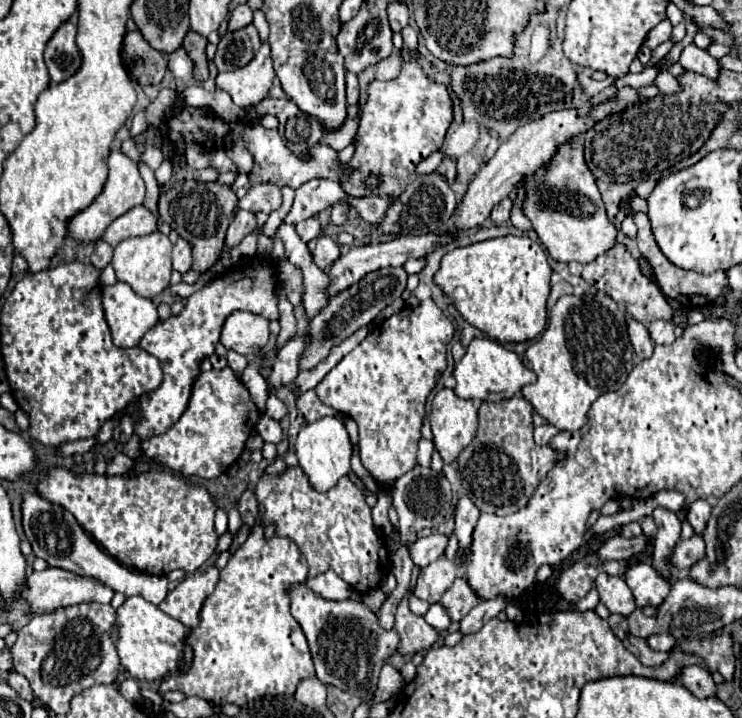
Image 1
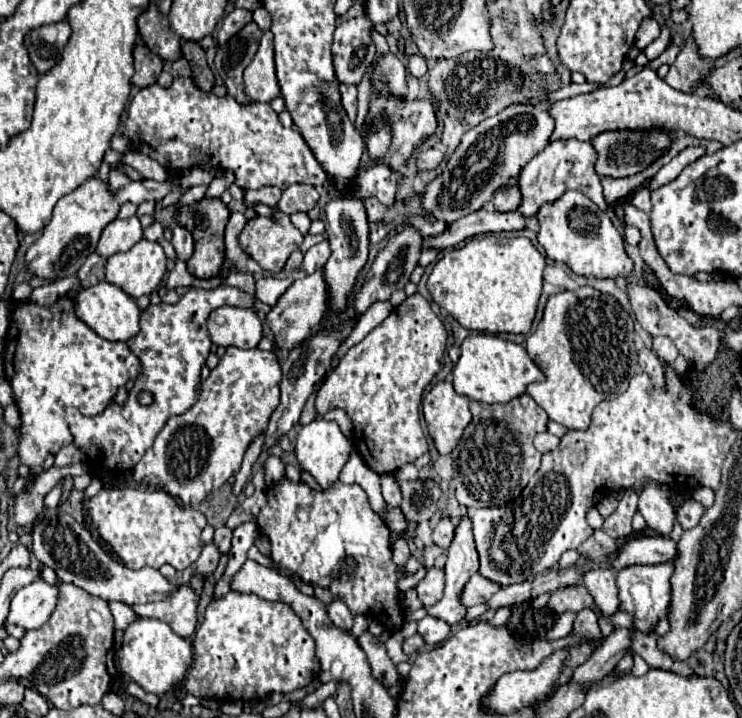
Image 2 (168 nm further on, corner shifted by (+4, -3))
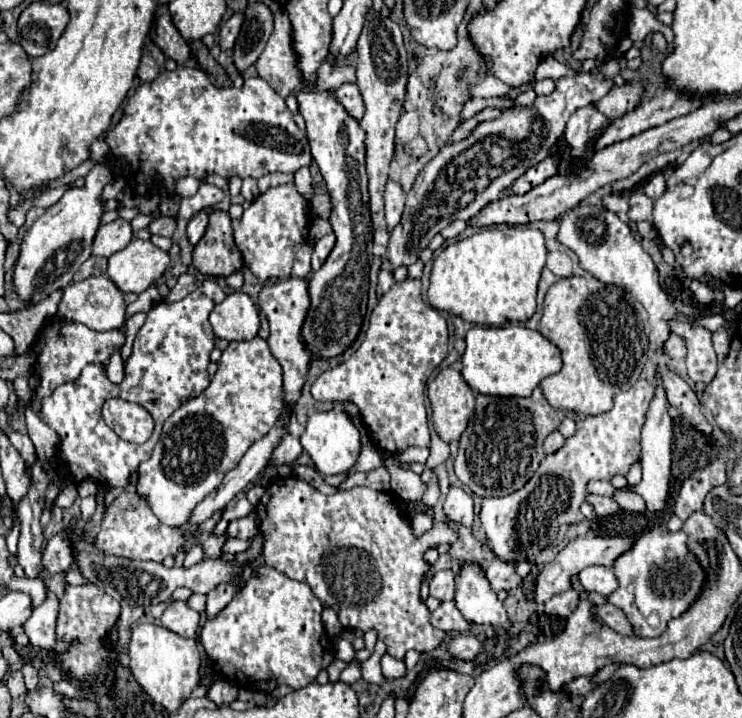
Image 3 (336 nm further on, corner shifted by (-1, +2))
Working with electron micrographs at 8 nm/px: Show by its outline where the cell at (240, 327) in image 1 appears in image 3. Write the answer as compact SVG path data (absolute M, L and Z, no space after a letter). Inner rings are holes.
M235 291L211 311L209 321L219 339L249 341L259 331L259 309L245 293Z

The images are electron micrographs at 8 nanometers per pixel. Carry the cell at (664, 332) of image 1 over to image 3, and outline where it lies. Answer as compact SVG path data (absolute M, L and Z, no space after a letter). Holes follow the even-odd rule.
M671 335L669 341L665 343L665 351L671 359L683 359L687 355L687 347L685 347L685 339L679 335Z

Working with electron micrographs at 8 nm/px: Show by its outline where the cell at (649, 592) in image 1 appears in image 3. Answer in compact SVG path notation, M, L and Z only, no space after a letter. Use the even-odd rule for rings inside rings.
M655 527L655 529L651 529L651 531L647 531L647 533L643 533L643 535L639 535L637 539L635 539L635 543L631 545L631 549L629 551L625 551L623 555L619 555L617 559L615 559L615 563L613 563L613 573L617 575L617 581L619 581L619 587L607 597L607 601L609 603L613 603L613 605L617 605L627 617L629 617L629 621L631 621L631 625L633 625L633 631L635 631L635 635L639 635L639 637L659 637L665 629L667 629L667 623L669 623L669 619L673 619L673 617L681 617L695 601L697 601L697 597L699 597L699 593L701 593L701 587L703 587L703 583L705 583L705 571L703 571L703 567L699 565L699 559L689 551L689 547L687 547L687 535L683 533L683 531L677 531L677 533L671 533L671 531L665 531L663 527ZM637 585L645 585L647 589L649 589L649 595L651 595L651 613L655 613L659 619L661 619L661 625L657 627L657 629L653 629L653 627L649 627L647 625L647 619L645 619L645 615L639 611L639 607L637 607L637 603L635 603L635 591L637 591Z

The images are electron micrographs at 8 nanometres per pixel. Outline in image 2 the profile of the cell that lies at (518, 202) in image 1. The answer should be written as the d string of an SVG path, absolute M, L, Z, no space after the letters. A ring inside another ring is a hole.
M576 140L550 142L538 156L534 156L524 166L524 170L518 178L518 188L520 188L522 202L516 208L516 212L522 214L524 218L532 218L542 204L558 200L566 190L580 190L588 198L592 198L598 204L600 210L607 211L610 209L602 198L600 176L592 170L592 158L596 158L596 154L592 154L592 144L590 142L576 142Z

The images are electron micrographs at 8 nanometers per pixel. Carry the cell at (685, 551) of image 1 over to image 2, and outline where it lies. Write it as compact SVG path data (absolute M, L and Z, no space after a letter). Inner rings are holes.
M644 536L626 542L624 548L618 552L618 556L612 560L612 566L616 570L622 570L634 564L664 564L674 562L676 556L678 556L678 544L672 538Z

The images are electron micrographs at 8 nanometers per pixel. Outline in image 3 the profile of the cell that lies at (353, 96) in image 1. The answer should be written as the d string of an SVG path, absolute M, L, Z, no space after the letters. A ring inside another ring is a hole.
M345 83L337 89L337 97L339 97L339 103L343 105L343 109L355 119L355 121L361 121L363 113L365 113L365 105L363 105L363 99L361 99L361 93L357 89L355 83Z

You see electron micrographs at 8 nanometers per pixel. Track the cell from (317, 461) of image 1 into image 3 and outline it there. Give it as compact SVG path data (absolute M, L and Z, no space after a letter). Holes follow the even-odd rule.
M333 409L309 417L305 433L301 435L301 445L323 475L339 475L339 473L347 473L355 465L361 453L361 435L345 411Z

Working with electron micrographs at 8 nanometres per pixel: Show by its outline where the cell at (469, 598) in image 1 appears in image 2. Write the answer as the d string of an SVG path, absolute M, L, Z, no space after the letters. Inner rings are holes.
M474 574L466 586L462 588L460 594L460 602L464 608L470 608L474 604L482 604L486 602L496 590L500 590L500 586L496 586L494 582L488 582L486 578L480 578L480 574Z

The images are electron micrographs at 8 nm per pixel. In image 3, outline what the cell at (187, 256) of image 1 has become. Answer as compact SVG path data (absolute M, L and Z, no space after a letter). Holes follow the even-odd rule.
M201 209L201 211L189 221L189 225L187 225L187 237L189 237L191 245L195 245L195 243L203 237L203 233L205 233L205 229L207 229L207 221L209 221L207 209Z

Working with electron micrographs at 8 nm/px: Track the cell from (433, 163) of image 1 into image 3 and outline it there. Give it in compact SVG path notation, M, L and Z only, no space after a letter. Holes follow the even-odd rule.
M301 167L295 171L295 185L299 189L301 195L305 195L307 199L313 197L313 179L311 179L311 173L309 173L309 167Z

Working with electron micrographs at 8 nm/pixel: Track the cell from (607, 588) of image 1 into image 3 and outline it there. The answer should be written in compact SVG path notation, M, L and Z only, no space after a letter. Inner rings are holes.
M585 567L577 577L585 591L595 591L603 597L609 597L609 593L617 589L617 577L611 567Z

